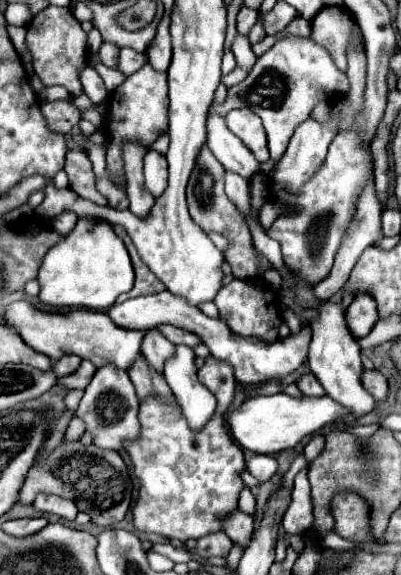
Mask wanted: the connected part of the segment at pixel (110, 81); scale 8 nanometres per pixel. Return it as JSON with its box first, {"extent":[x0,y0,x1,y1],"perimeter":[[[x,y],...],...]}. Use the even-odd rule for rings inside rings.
{"extent":[89,62,123,90],"perimeter":[[[89,62],[99,74],[101,74],[101,78],[103,78],[103,82],[105,82],[105,86],[107,86],[107,90],[113,90],[115,86],[119,86],[121,82],[123,82],[123,74],[121,72],[117,72],[117,70],[113,70],[113,68],[107,68],[105,64],[101,64],[101,62]]]}

